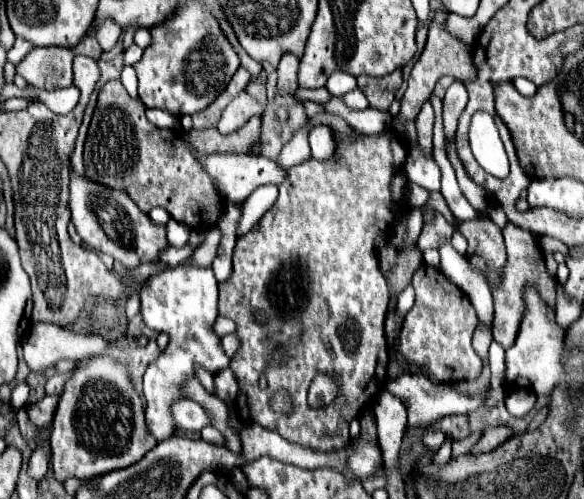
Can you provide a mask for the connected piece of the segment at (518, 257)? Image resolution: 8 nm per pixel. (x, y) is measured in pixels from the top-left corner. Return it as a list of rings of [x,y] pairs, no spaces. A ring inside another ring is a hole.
[[[507,223],[503,229],[503,239],[507,247],[507,265],[503,267],[503,283],[493,291],[495,301],[495,319],[493,319],[493,339],[503,347],[511,347],[515,341],[515,331],[519,329],[519,319],[523,319],[523,283],[535,283],[539,287],[539,295],[543,295],[545,303],[555,305],[555,283],[547,275],[545,269],[545,255],[537,247],[535,237],[529,231],[523,231],[515,227],[513,223]]]

